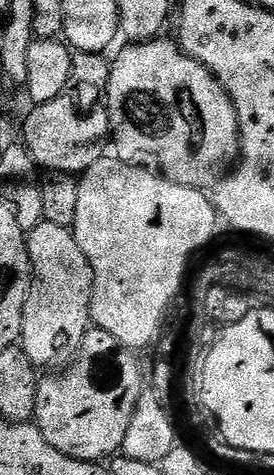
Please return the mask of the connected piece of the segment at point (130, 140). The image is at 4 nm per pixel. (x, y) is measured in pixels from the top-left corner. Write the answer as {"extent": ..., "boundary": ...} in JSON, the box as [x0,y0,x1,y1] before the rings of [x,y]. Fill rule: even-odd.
{"extent":[107,38,241,189],"boundary":[[[158,38],[155,40],[146,40],[144,42],[133,42],[125,48],[117,56],[117,61],[112,61],[109,70],[109,87],[107,95],[109,95],[109,104],[107,103],[107,111],[109,113],[109,126],[111,129],[111,140],[122,157],[137,158],[133,156],[150,156],[151,159],[157,160],[156,167],[163,173],[164,179],[170,180],[172,184],[182,184],[188,188],[208,189],[210,186],[216,185],[217,181],[222,179],[234,167],[235,161],[238,159],[241,151],[241,135],[239,134],[239,122],[235,114],[235,106],[231,102],[231,98],[223,90],[223,86],[218,80],[207,71],[202,64],[195,62],[195,58],[191,58],[187,53],[181,51],[180,43],[173,44],[166,38]]]}

